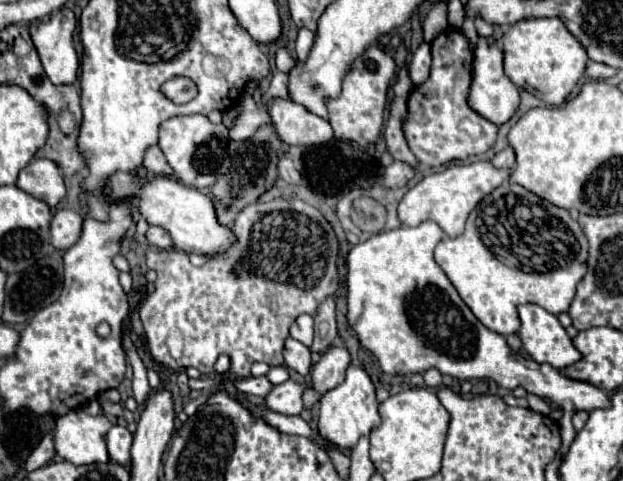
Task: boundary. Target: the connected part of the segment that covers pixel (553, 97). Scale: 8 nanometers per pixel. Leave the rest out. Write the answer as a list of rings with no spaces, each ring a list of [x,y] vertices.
[[[533,18],[519,20],[507,34],[503,34],[505,74],[529,92],[541,94],[551,106],[561,106],[571,94],[579,78],[587,68],[587,50],[569,34],[567,26],[559,18]]]

